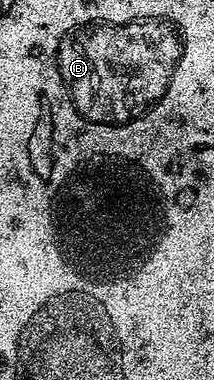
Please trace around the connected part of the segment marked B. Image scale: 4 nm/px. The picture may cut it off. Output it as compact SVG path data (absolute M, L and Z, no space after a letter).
M94 16L94 20L78 20L78 24L70 24L70 28L66 28L62 36L58 36L58 44L54 44L54 72L58 72L62 96L66 96L70 112L74 112L74 116L78 116L82 124L94 124L94 128L130 128L130 124L138 124L138 120L154 116L154 112L162 108L162 100L170 96L170 88L174 88L174 76L178 76L182 60L186 60L186 32L182 32L182 24L178 24L174 16L126 16L126 20L106 20L106 16Z

